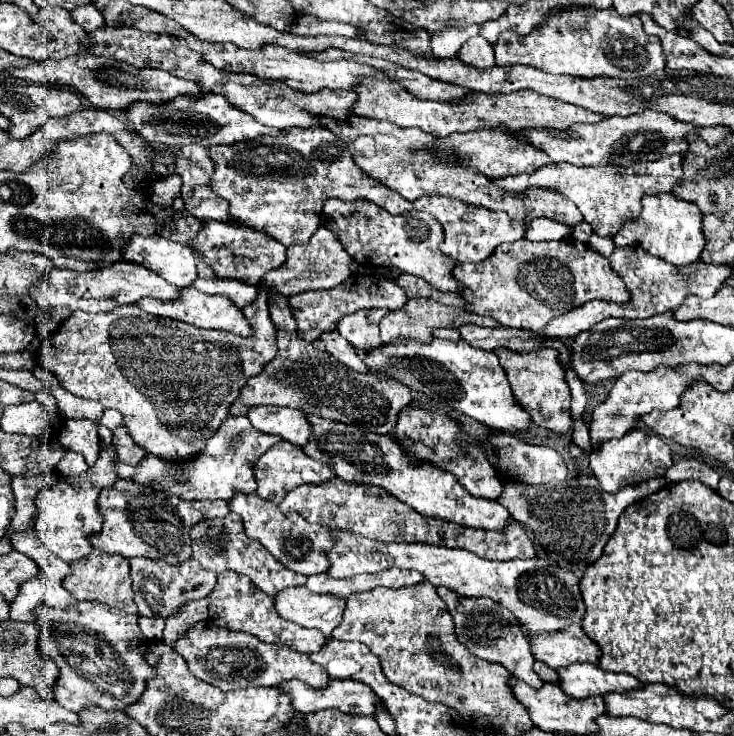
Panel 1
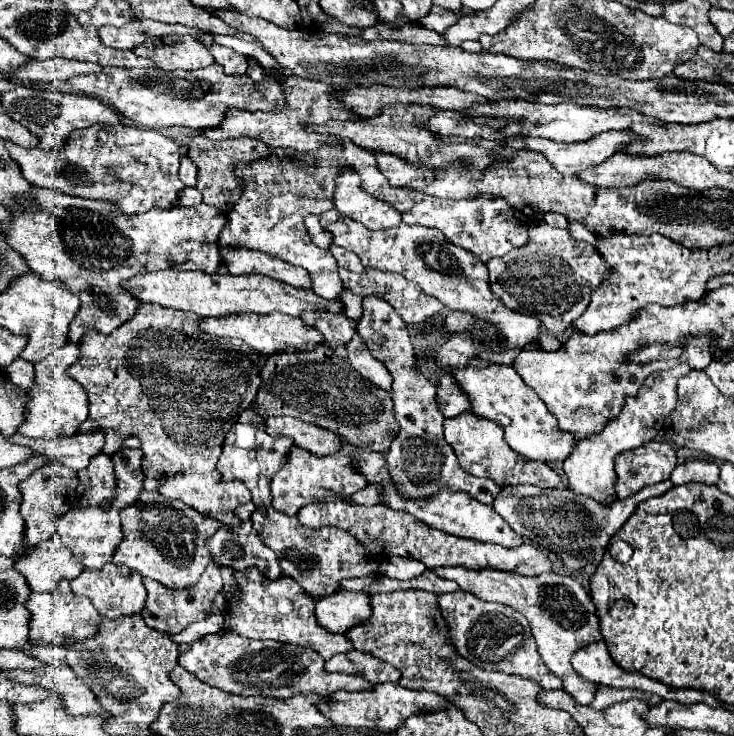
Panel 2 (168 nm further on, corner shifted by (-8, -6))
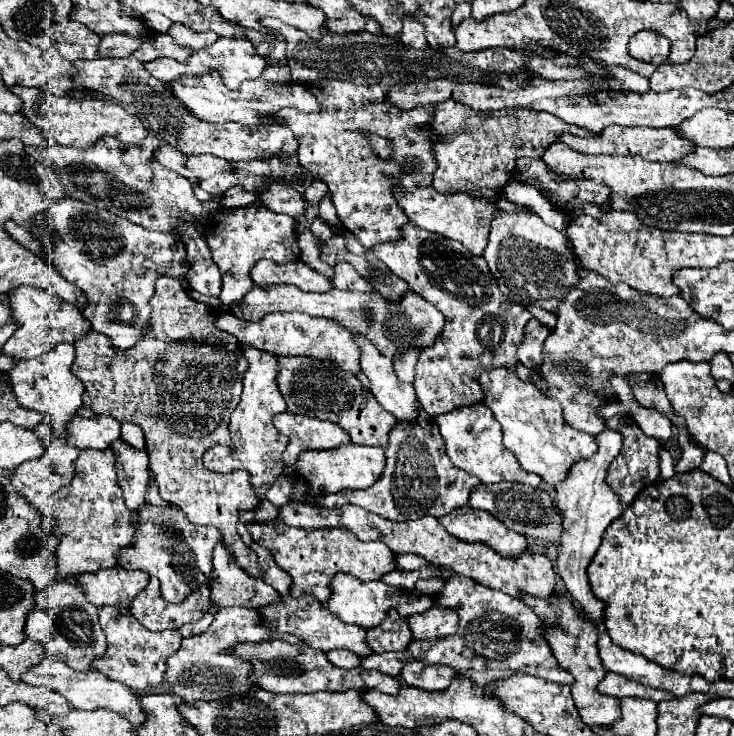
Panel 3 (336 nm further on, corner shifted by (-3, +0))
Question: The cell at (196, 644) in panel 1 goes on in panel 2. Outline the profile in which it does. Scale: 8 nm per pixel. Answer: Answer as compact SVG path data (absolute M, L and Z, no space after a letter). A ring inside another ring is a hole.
M229 630L201 636L191 644L187 654L179 656L179 664L193 672L209 686L221 688L237 696L271 696L289 698L293 694L329 696L337 690L357 692L369 690L371 684L351 674L331 674L323 668L323 658L311 648L301 648L275 640L251 640Z

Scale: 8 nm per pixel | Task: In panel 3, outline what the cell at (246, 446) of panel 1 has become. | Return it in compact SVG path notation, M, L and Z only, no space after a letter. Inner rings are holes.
M242 348L242 354L248 360L248 370L244 372L242 378L244 384L242 398L236 410L232 412L232 420L230 420L230 434L236 452L232 452L228 446L214 446L204 454L204 466L212 472L248 470L252 474L252 486L256 488L256 494L264 500L268 488L284 472L282 452L286 450L288 438L274 428L272 418L280 412L286 412L286 402L276 386L278 358L272 354L264 354L256 348Z

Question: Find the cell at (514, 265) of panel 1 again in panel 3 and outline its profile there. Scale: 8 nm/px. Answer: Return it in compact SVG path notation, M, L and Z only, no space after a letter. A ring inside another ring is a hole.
M500 210L490 226L490 242L484 250L484 260L496 278L514 278L514 286L500 286L502 292L514 302L546 304L546 310L556 312L558 304L570 292L570 286L578 282L578 272L574 256L564 240L564 236L552 226L544 224L534 212L506 212Z

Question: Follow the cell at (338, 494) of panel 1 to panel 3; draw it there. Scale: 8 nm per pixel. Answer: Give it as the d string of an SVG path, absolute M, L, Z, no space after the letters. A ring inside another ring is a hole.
M288 504L280 508L280 514L276 518L278 522L284 522L288 526L298 526L298 528L346 528L356 538L362 538L364 542L368 540L380 540L384 542L394 554L418 554L426 558L434 566L448 566L456 574L474 578L478 584L484 584L488 588L500 590L510 594L512 598L522 600L522 594L536 596L536 598L552 598L554 586L556 586L556 574L552 570L550 560L544 554L522 554L520 558L504 558L496 554L492 548L484 544L468 544L460 542L458 538L448 534L444 526L436 518L418 518L412 522L390 522L386 518L378 518L372 512L366 512L358 506L342 506L342 508L312 508L308 504Z

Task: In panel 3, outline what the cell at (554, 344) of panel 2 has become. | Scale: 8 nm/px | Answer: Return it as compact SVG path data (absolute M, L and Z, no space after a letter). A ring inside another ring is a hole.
M528 306L528 310L530 310L532 316L538 318L542 324L548 324L550 328L554 328L554 324L556 324L556 314L554 314L554 312L548 312L548 310L538 308L538 306Z

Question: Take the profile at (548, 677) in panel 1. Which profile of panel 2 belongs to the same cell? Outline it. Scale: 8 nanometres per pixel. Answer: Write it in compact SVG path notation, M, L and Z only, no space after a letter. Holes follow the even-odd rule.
M441 566L435 568L435 574L443 576L445 580L457 582L461 590L473 592L481 600L505 604L519 610L531 624L533 638L537 640L537 648L545 666L549 668L549 672L563 680L563 690L571 694L573 700L577 700L579 704L589 704L593 700L595 684L579 678L569 664L569 658L575 650L579 650L583 644L601 640L595 606L591 602L591 596L577 580L573 580L571 576L559 576L555 572L541 576L517 576L515 572L497 570L473 572L461 566Z

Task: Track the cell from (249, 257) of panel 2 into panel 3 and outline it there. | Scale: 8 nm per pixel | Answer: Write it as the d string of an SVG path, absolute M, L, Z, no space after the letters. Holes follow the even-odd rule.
M260 260L252 268L252 280L262 288L270 288L276 284L294 284L304 292L332 290L332 282L310 266L306 266L304 262L276 264L270 260Z

